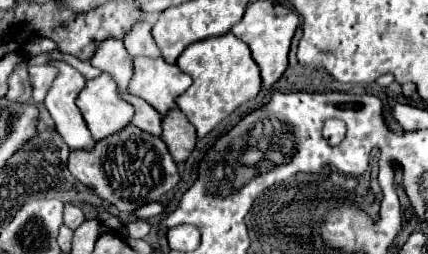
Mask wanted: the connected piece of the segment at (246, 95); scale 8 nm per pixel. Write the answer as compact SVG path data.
M233 33L203 39L189 45L177 59L177 65L183 73L187 73L193 79L193 85L177 99L177 107L195 125L199 139L213 131L237 107L255 99L261 91L259 67L255 65L249 47L243 41L239 41Z

